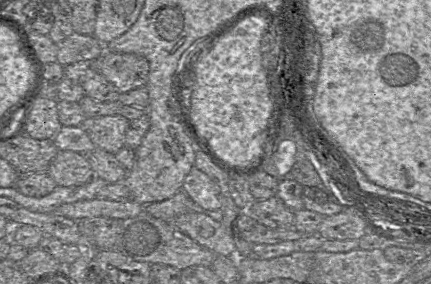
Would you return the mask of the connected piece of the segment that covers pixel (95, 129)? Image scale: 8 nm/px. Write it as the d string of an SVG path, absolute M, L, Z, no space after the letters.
M122 115L87 117L82 128L88 133L96 148L116 154L125 146L125 136L130 121Z

